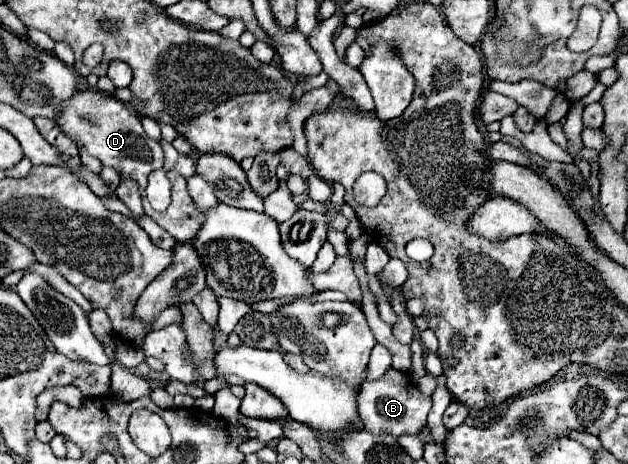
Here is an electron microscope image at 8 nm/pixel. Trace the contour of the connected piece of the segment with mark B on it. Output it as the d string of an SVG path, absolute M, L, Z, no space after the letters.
M388 369L378 381L362 383L358 391L358 413L364 421L364 429L370 433L390 433L394 437L406 433L420 433L426 427L426 415L432 407L432 397L422 395L408 377L396 369Z

